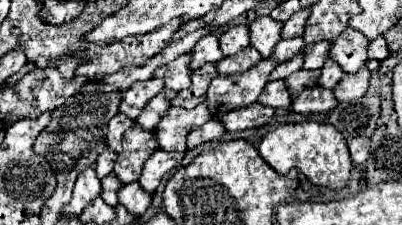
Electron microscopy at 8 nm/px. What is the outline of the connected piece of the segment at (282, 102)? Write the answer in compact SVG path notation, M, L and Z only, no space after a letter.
M273 80L273 82L267 82L267 84L265 84L265 90L261 92L259 102L265 104L265 106L289 110L289 106L291 106L291 96L289 96L283 80Z

